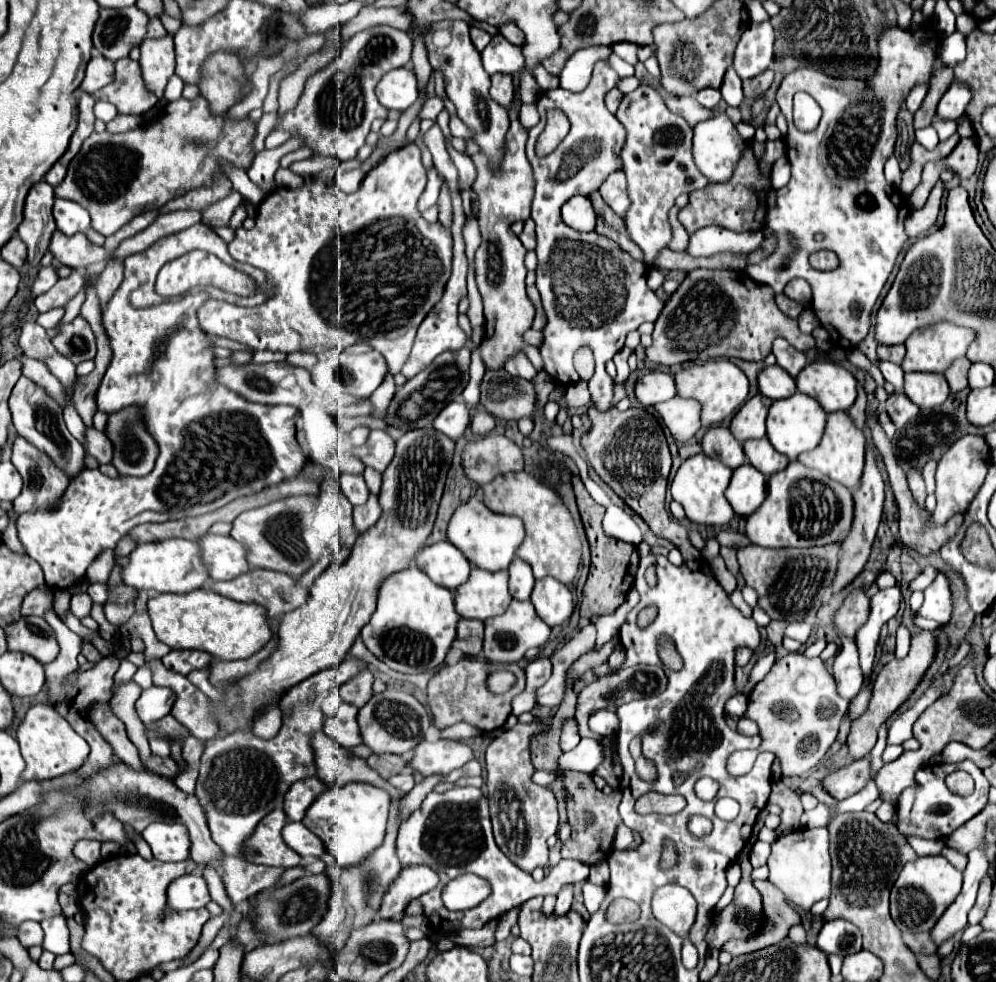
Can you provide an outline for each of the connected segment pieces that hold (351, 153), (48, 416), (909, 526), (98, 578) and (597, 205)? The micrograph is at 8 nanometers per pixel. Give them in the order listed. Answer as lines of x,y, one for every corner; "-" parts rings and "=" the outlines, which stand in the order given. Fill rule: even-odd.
389,25
355,33
335,61
307,79
297,107
281,117
279,127
293,131
297,137
305,137
305,145
311,147
315,155
331,155
341,161
353,159
365,145
371,123
377,117
385,119
389,115
375,97
375,85
387,71
409,63
411,49
413,41
409,33
=
21,377
17,381
17,385
13,387
9,407
11,407
11,415
13,415
13,425
19,433
19,437
25,437
25,441
29,441
37,449
43,449
43,453
47,457
51,457
51,461
55,465
59,465
59,469
65,469
69,473
69,481
73,481
85,469
83,445
67,431
65,421
63,421
63,409
39,385
35,385
27,377
=
869,419
869,427
871,427
871,433
873,433
873,443
877,445
881,457
883,457
883,461
885,461
885,467
887,467
887,473
889,473
889,483
891,483
891,489
893,489
893,493
895,493
895,501
897,501
897,507
899,507
899,535
901,535
903,545
909,547
909,549
913,549
913,551
919,553
919,555
925,555
925,557
931,555
931,553
937,553
937,551
941,549
941,545
943,545
947,539
951,539
951,537
955,535
957,527
961,525
961,515
959,515
959,513
953,515
945,525
931,525
931,527
929,527
929,517
931,517
931,513
929,513
927,509
921,509
921,507
915,503
913,495
909,493
905,471
899,467
899,463
897,463
895,457
893,457
891,441
885,437
885,433
883,433
883,429
881,429
881,425
879,425
879,421
=
107,549
105,553
101,553
101,557
97,557
97,561
93,561
93,565
89,565
87,579
91,583
107,583
107,577
109,577
113,565
115,565
113,551
=
595,191
591,197
591,203
593,203
593,209
595,209
595,215
597,215
597,225
595,225
595,231
599,235
605,235
609,239
613,239
623,251
627,251
633,259
637,261
643,261
641,257
641,249
637,249
637,245
633,245
633,239
629,237
629,233
625,233
625,223
619,215
615,215
609,205
603,201
603,197

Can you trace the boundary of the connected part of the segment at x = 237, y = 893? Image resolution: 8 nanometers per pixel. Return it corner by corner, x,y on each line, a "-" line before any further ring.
227,855
221,861
221,869
225,871
223,883
233,905
253,897
253,893
275,887
285,871
277,867
247,863
243,859
239,861
239,857
227,857

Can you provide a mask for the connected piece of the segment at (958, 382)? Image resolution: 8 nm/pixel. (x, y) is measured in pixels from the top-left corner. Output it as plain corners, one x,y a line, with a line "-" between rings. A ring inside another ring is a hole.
959,357
953,363
953,367
949,367
945,371
945,379
947,379
953,393
963,391
967,387
967,371
969,371
969,367
971,367
971,361
967,357

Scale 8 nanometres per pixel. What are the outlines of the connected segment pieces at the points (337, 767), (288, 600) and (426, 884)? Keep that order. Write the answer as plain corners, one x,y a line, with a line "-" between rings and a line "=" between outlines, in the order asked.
323,731
313,733
311,749
313,749
313,755
315,755
317,777
323,783
345,785
345,783
351,783
351,781
363,781
363,783
371,783
375,787
389,791
391,797
401,795
377,771
373,771
365,763
365,759
361,759
361,757
353,755
349,749
337,745
337,741
327,737
=
253,569
253,571
247,571
247,573
239,575
239,577
231,579
231,581
215,581
211,585
211,591
219,593
219,595
223,595
227,599
233,599
233,601
263,605
267,609
269,617
281,617
281,611
297,609
309,597
309,591
303,585
299,585
299,581
295,577
289,577
287,573
269,571
269,569
=
425,865
403,867
401,875
393,881
389,891
385,893
379,915
383,919
401,915
411,899
417,899
423,893
431,891
437,883
439,883
439,875
431,867

